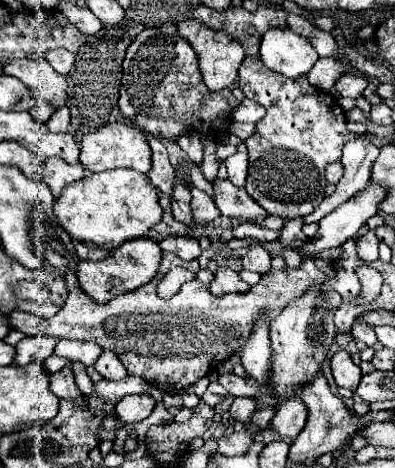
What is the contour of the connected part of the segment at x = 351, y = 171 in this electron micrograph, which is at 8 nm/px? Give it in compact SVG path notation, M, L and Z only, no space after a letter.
M356 137L354 141L348 141L344 145L342 165L344 165L344 177L336 185L336 191L326 197L310 215L304 217L304 223L318 223L324 215L332 213L338 205L348 201L354 193L366 187L372 173L372 163L378 157L378 147L374 147L370 141L362 141Z

